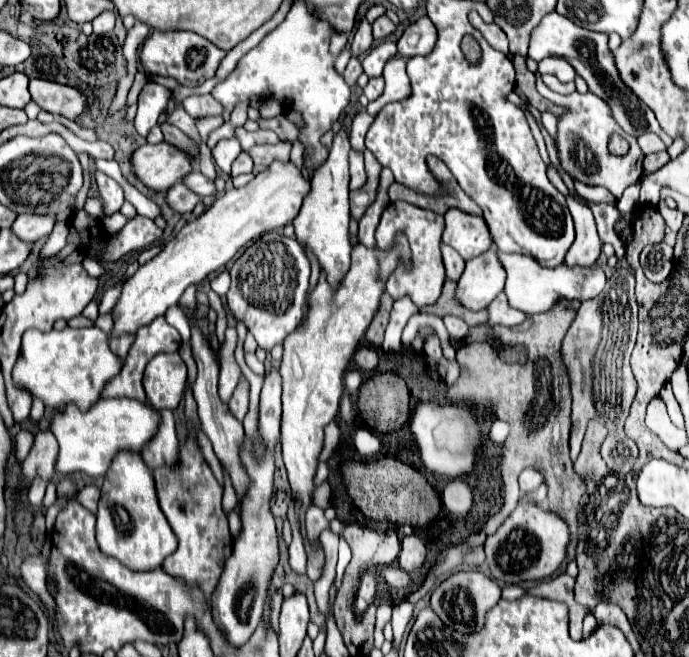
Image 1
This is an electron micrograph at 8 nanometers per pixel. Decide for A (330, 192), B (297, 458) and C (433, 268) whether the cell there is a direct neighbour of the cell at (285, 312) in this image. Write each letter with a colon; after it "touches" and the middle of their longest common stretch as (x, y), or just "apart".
A: touches (298, 242)
B: touches (293, 330)
C: apart

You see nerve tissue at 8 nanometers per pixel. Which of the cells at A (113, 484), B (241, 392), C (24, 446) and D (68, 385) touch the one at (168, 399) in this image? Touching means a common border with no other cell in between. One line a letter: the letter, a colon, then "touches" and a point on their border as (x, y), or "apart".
A: apart
B: apart
C: apart
D: apart

